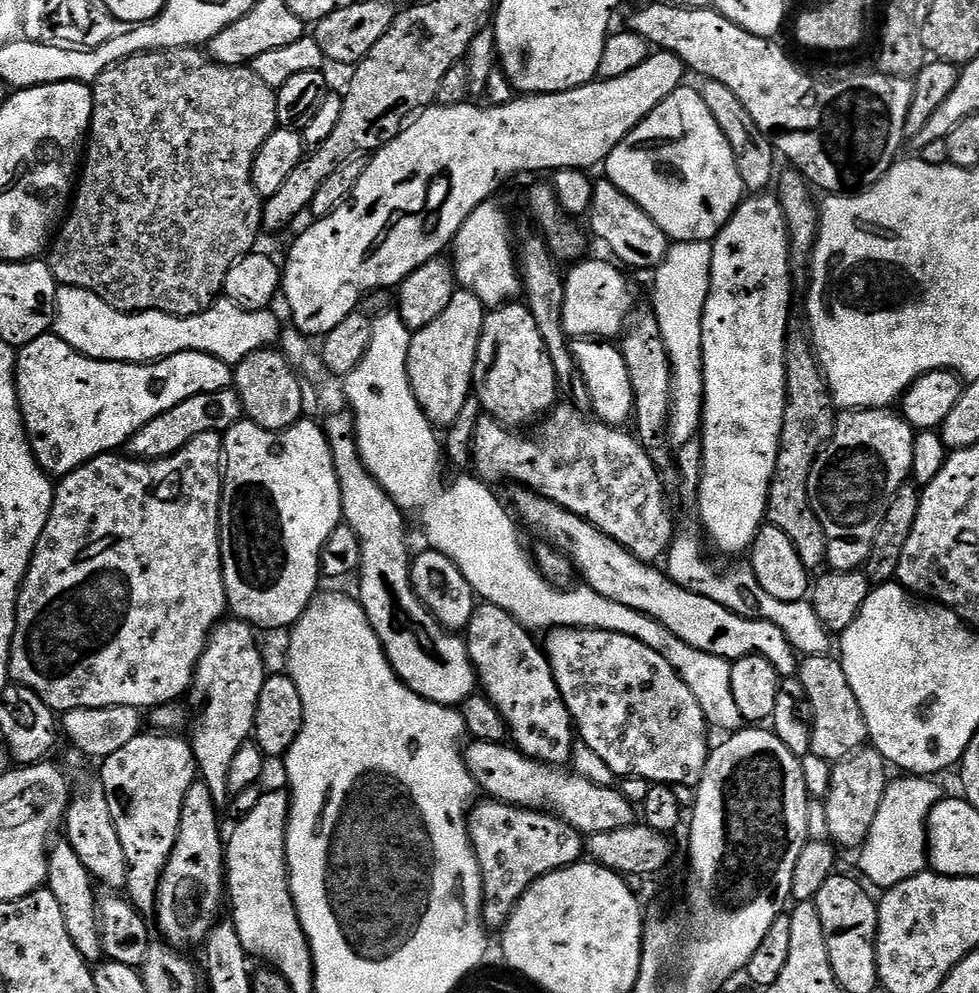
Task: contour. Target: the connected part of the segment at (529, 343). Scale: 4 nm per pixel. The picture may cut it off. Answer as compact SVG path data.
M527 303L501 304L485 315L472 387L481 409L508 426L528 424L535 416L547 417L556 407L556 395L562 392L562 385L554 374L554 362L550 362L546 342L542 342L542 334L538 334L538 322L534 322Z

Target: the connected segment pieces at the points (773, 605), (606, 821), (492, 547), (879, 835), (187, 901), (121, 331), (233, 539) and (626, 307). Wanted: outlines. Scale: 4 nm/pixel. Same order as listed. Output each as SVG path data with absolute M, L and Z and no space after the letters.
M699 439L691 440L688 443L679 445L678 452L678 474L682 482L678 494L681 497L682 510L685 515L677 521L673 531L673 539L668 555L664 564L666 575L675 582L676 585L682 586L683 589L690 590L692 593L702 594L703 597L710 598L711 601L725 606L732 613L738 614L740 617L750 618L751 620L766 620L774 622L783 633L786 634L787 640L791 642L792 647L801 655L827 655L830 651L831 633L825 627L818 614L813 610L813 606L805 599L798 602L782 602L781 599L771 597L770 594L763 589L762 584L758 582L757 576L752 572L751 567L732 568L729 572L716 572L707 562L704 552L704 544L706 545L706 533L700 520L700 510L696 491L700 485L700 469L703 467L703 443Z
M472 740L466 748L466 759L468 761L468 773L476 781L476 787L485 797L498 800L502 804L515 804L517 808L538 808L547 810L579 828L581 833L591 834L593 832L609 832L625 828L637 823L638 812L632 803L620 793L619 787L608 787L596 785L592 781L579 776L576 772L564 766L547 764L536 760L533 756L527 756L525 752L505 742L495 744L494 742L482 742Z
M395 310L383 312L372 321L374 338L370 342L370 350L366 350L366 358L353 370L348 377L344 392L348 395L351 411L356 418L356 444L360 447L360 456L365 466L372 472L372 477L392 495L397 505L405 513L420 512L420 520L424 523L424 532L433 549L444 552L462 570L466 582L470 582L473 592L481 601L498 606L509 612L519 624L529 630L544 628L597 628L610 630L618 634L626 634L638 638L650 650L662 654L666 662L690 686L690 694L698 698L698 706L702 706L702 714L708 719L713 729L721 728L724 734L741 731L745 721L738 710L738 702L734 702L734 690L730 686L730 671L726 670L726 662L717 656L706 654L702 650L689 648L686 642L679 640L674 633L666 630L662 622L642 614L638 610L630 610L630 606L622 606L618 602L610 602L602 598L587 586L569 587L565 590L549 580L536 566L536 561L524 549L520 541L520 532L516 529L517 521L504 513L500 500L480 480L472 476L464 476L453 484L444 485L440 481L440 460L442 464L442 444L436 435L437 429L424 416L424 411L412 393L408 381L408 347L412 341L412 333L404 325L404 319Z
M904 774L899 778L901 780L893 779L884 791L882 806L878 806L878 814L874 814L874 826L870 826L866 842L858 849L861 872L859 875L873 889L887 890L898 886L906 882L906 878L914 878L925 871L930 864L928 819L932 807L942 799L942 792L935 784L935 779L926 776Z
M197 779L186 790L174 850L162 870L156 895L154 924L165 941L177 950L203 945L226 908L226 840L220 837L220 816L210 786Z
M57 287L55 335L91 360L147 364L179 352L205 352L233 366L254 350L273 347L282 335L275 311L242 310L233 300L221 298L196 316L171 316L165 312L119 312L98 294L81 288Z
M312 418L300 419L293 428L285 432L271 432L265 428L259 428L251 422L235 424L229 432L223 433L224 459L226 461L226 499L220 509L220 557L224 563L224 585L228 595L228 606L231 615L238 620L244 620L247 624L260 628L284 628L291 629L292 625L299 620L300 615L313 603L317 595L322 573L320 571L320 555L322 546L326 546L326 538L339 524L342 523L342 498L340 497L340 482L332 451L328 445L329 437L325 429L320 428L312 421Z
M583 260L576 262L581 264L574 265L564 276L566 302L562 306L562 318L566 334L570 338L619 337L632 315L632 288L615 263L612 265L604 260Z

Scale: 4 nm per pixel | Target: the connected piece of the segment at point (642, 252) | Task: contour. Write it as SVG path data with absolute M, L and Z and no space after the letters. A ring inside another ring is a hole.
M606 178L595 181L594 202L586 217L592 223L592 232L617 256L621 265L629 264L632 268L649 268L655 270L666 258L670 247L668 235L618 186L611 184Z

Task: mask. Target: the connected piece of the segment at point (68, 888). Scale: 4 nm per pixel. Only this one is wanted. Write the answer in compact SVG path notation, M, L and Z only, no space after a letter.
M60 838L60 841L53 843L48 849L48 879L46 887L49 892L58 898L58 906L62 906L62 918L66 918L66 930L70 930L70 938L74 938L74 946L78 946L78 954L82 954L85 960L96 962L104 956L104 943L100 937L100 914L98 911L98 899L96 900L97 889L94 887L92 875L82 866L82 861L74 851L74 846L68 844L67 839Z

